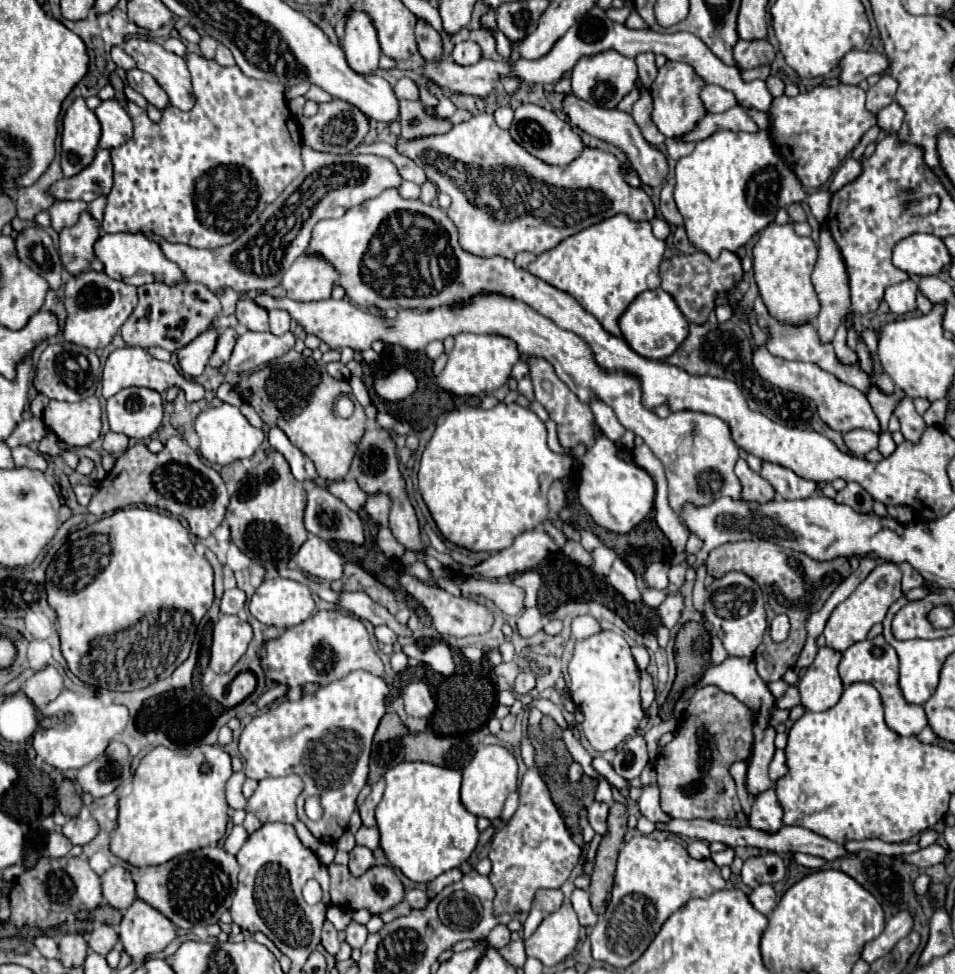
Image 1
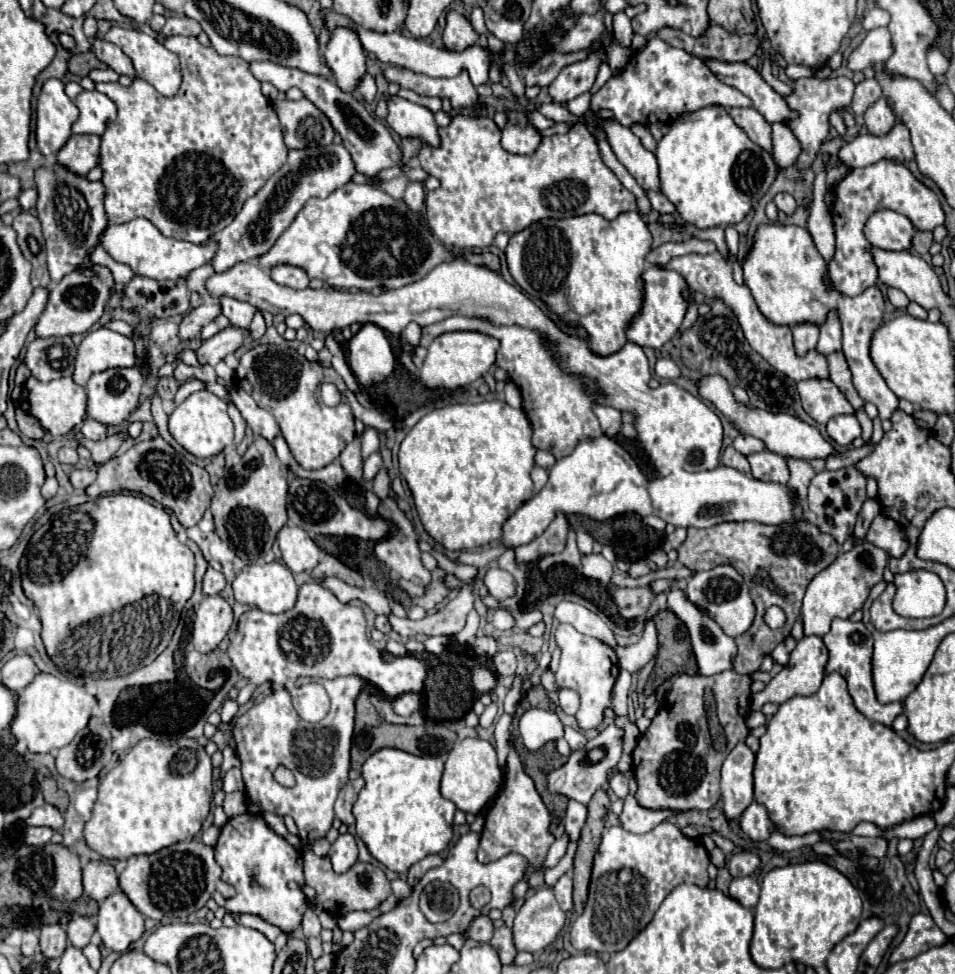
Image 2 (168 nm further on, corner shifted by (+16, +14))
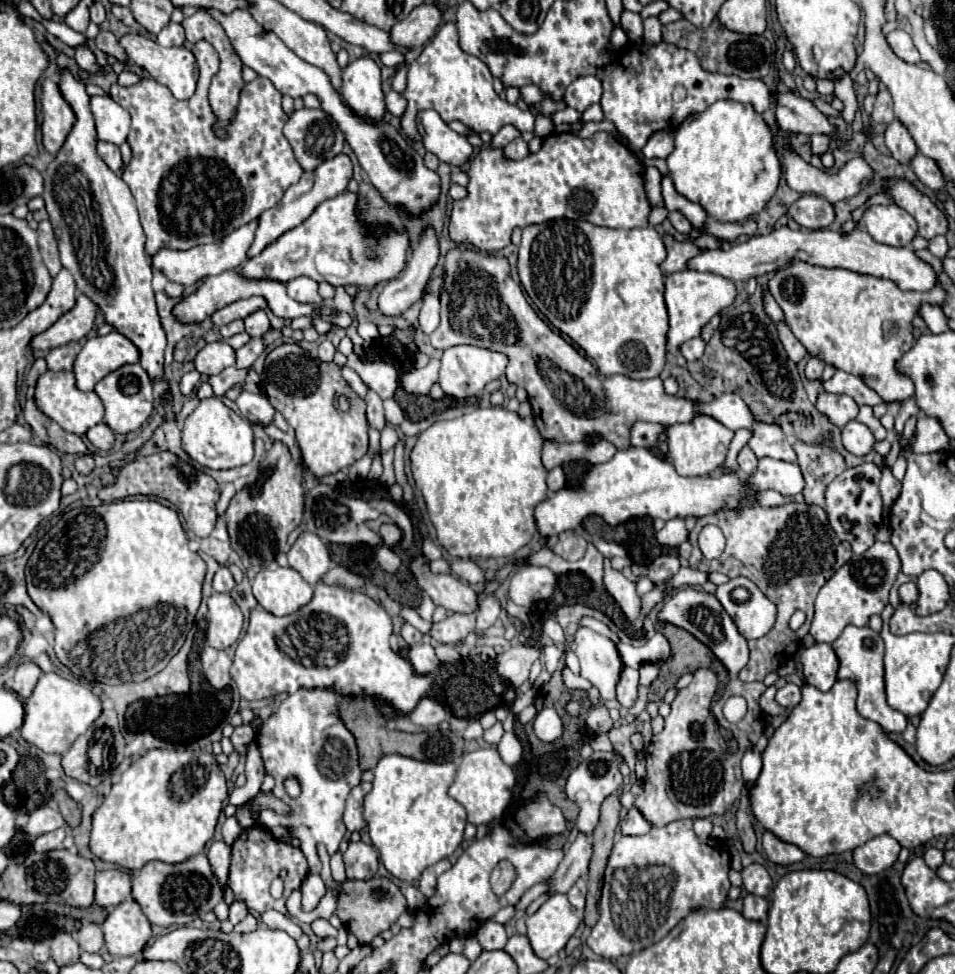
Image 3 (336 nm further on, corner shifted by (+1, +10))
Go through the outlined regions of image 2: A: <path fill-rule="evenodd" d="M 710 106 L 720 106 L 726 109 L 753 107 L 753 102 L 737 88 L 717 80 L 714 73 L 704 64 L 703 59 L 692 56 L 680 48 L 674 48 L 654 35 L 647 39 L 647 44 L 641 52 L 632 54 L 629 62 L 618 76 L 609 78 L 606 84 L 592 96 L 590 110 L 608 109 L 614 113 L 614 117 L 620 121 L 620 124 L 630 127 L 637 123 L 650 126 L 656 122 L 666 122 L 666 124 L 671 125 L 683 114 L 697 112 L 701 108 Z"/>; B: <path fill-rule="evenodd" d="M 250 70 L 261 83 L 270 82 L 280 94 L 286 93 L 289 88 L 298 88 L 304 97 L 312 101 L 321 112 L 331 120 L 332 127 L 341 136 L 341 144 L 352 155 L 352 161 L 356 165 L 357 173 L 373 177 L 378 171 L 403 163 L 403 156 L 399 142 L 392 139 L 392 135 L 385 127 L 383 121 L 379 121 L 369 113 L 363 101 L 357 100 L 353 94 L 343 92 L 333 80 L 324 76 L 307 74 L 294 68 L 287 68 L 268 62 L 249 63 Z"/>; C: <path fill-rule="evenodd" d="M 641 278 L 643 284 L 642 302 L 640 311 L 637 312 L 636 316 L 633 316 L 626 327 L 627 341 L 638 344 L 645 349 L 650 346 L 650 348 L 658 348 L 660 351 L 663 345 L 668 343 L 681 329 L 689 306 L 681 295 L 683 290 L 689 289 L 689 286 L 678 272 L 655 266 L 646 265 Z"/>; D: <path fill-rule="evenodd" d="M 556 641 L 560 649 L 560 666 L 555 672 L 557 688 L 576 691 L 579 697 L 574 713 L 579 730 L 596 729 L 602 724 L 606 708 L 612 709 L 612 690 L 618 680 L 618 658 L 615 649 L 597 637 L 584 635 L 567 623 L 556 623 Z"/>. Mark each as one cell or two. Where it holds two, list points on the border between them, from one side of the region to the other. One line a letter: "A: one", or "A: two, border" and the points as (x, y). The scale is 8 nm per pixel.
A: one
B: one
C: one
D: one

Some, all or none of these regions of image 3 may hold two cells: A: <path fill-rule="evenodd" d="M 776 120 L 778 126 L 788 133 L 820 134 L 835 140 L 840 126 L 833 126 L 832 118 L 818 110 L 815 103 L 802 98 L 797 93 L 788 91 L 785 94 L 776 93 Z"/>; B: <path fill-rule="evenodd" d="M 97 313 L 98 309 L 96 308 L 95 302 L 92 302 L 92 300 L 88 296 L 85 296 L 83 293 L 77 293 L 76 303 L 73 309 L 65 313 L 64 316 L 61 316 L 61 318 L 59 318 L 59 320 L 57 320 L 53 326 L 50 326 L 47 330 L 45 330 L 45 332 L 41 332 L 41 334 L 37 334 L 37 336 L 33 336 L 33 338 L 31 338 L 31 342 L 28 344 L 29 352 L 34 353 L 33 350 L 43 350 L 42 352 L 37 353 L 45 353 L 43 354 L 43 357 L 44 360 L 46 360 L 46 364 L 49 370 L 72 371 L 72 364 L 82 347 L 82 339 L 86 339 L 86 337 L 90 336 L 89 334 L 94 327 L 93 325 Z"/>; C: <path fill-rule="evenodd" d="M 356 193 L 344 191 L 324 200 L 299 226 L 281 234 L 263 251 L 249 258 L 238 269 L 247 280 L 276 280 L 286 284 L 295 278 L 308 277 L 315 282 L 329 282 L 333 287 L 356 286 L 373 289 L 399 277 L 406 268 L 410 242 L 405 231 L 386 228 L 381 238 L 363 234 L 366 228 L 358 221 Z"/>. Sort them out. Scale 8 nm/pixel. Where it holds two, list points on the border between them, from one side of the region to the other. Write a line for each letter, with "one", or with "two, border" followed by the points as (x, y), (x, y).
A: one
B: two, border (81, 342), (79, 340), (67, 341), (44, 352)
C: one

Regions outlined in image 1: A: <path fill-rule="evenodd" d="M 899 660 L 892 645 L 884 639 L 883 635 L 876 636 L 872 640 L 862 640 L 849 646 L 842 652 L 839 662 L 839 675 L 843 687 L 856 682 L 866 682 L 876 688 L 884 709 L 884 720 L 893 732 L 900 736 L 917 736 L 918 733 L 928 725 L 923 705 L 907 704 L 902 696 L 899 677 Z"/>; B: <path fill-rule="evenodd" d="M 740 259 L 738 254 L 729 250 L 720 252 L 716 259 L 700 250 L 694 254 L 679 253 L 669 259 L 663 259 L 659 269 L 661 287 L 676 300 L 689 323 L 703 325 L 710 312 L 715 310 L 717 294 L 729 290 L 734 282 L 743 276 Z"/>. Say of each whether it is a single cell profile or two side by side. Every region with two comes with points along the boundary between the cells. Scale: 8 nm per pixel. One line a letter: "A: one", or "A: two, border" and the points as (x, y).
A: one
B: one

